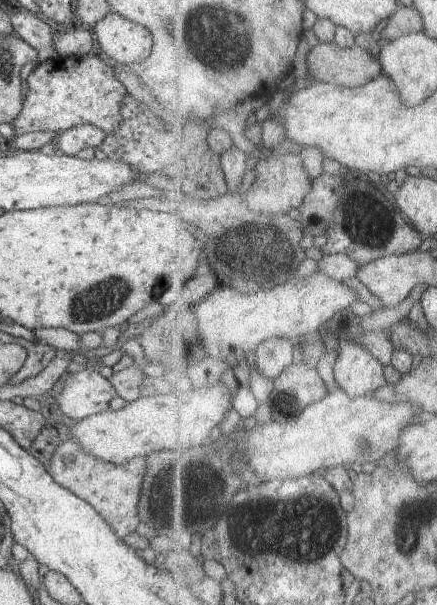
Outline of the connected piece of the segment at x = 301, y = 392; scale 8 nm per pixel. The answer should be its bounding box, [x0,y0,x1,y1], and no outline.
[268,361,331,421]

